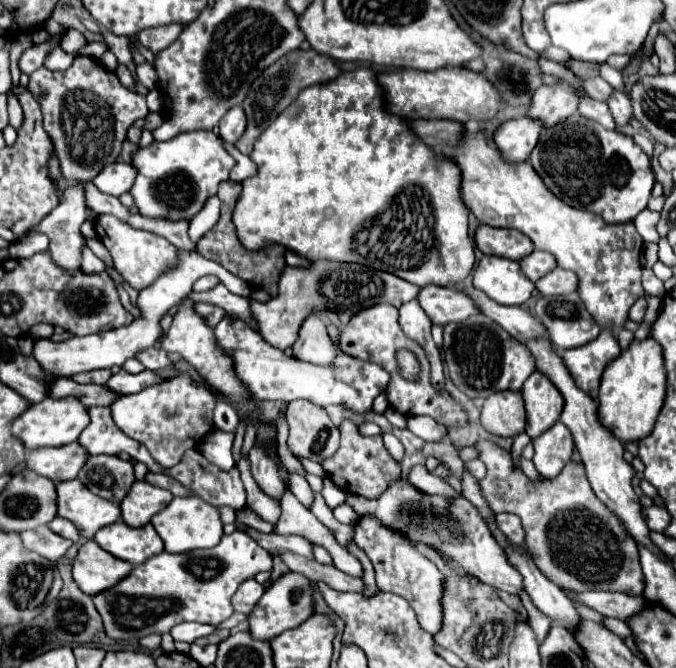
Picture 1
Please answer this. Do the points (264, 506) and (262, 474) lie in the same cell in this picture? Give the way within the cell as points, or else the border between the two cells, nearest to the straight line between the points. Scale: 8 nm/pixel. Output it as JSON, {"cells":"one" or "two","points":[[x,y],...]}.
{"cells":"two","points":[[248,459],[253,480],[261,489],[261,492],[280,503]]}

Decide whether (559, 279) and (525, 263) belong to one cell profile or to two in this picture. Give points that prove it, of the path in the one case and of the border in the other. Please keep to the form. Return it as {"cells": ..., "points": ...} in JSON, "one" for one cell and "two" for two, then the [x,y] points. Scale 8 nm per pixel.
{"cells":"two","points":[[535,283],[558,265]]}

